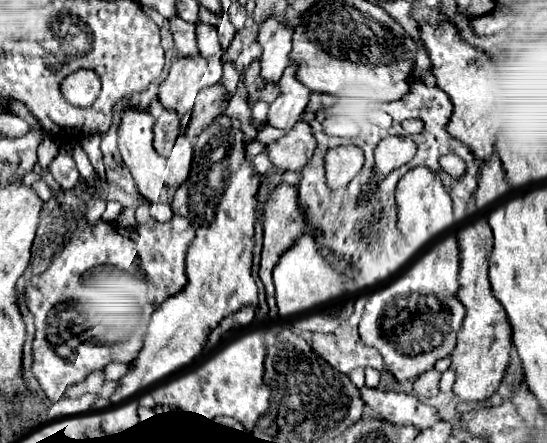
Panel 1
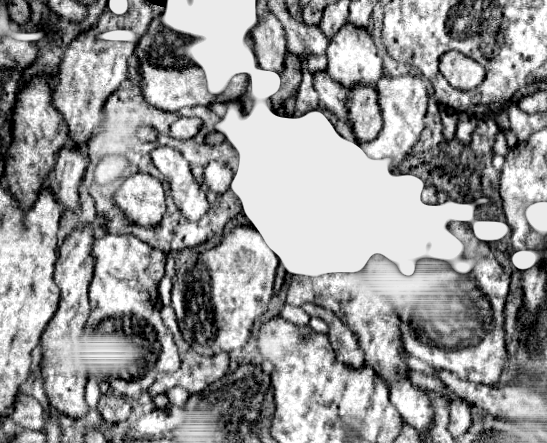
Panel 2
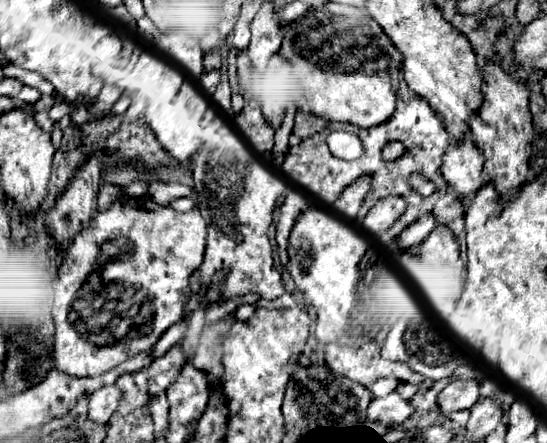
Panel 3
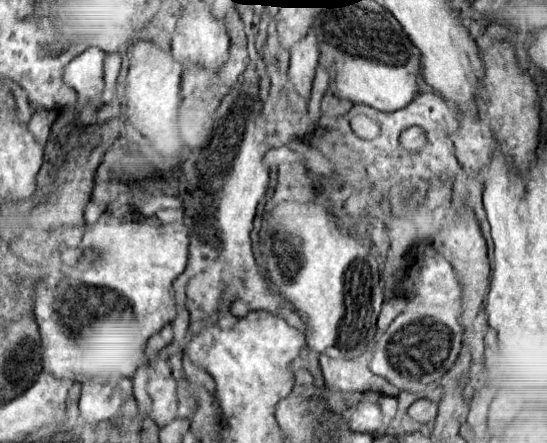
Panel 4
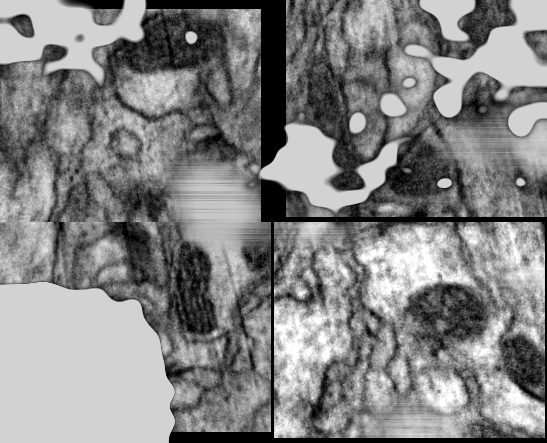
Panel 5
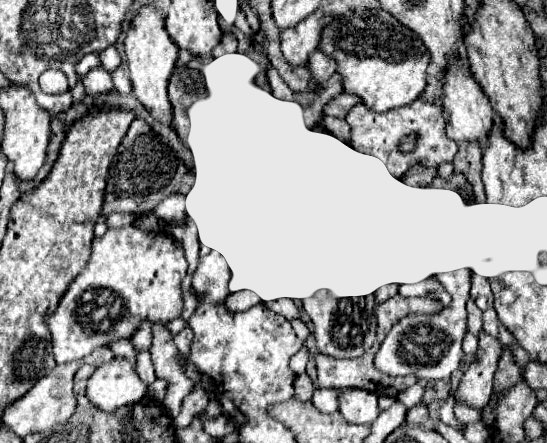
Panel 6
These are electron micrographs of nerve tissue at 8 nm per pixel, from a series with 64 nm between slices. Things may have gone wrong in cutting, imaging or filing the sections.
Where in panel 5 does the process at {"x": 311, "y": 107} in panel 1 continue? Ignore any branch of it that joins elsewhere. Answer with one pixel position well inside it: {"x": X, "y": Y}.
{"x": 199, "y": 115}

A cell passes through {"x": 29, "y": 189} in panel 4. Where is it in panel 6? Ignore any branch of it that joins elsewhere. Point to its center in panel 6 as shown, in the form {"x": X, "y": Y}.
{"x": 27, "y": 133}

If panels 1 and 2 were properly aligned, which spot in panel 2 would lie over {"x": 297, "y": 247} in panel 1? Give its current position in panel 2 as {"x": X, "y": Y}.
{"x": 252, "y": 241}

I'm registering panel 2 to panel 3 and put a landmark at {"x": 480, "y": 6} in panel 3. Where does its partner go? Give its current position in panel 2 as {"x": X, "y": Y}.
{"x": 57, "y": 4}

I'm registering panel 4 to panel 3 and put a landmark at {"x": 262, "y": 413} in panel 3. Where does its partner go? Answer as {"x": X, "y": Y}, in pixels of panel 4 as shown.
{"x": 256, "y": 422}

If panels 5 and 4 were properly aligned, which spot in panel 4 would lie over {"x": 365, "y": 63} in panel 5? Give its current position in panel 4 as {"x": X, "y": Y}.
{"x": 204, "y": 70}

